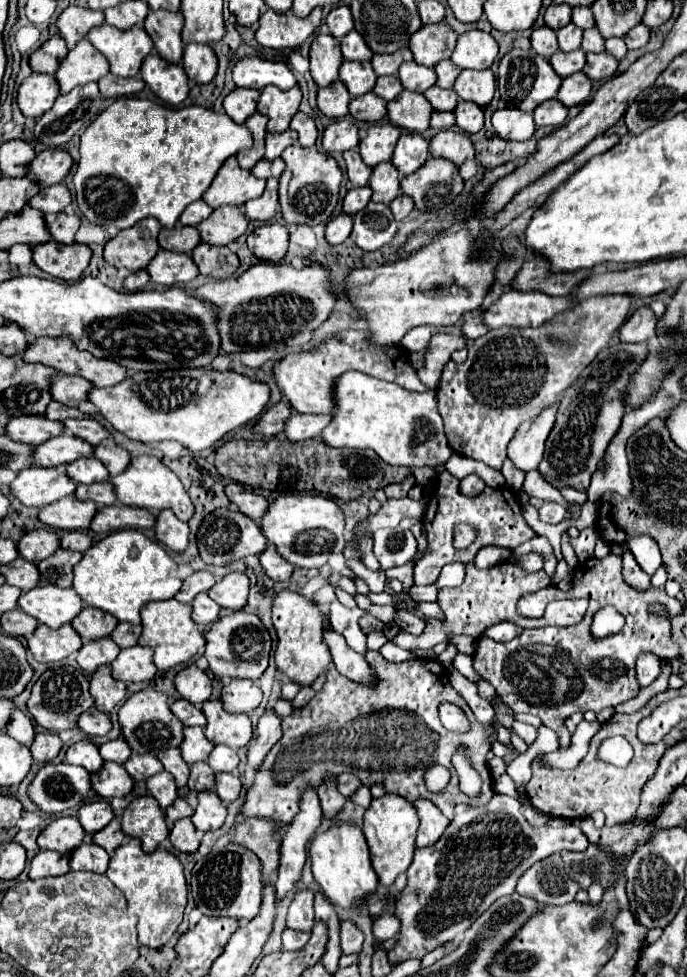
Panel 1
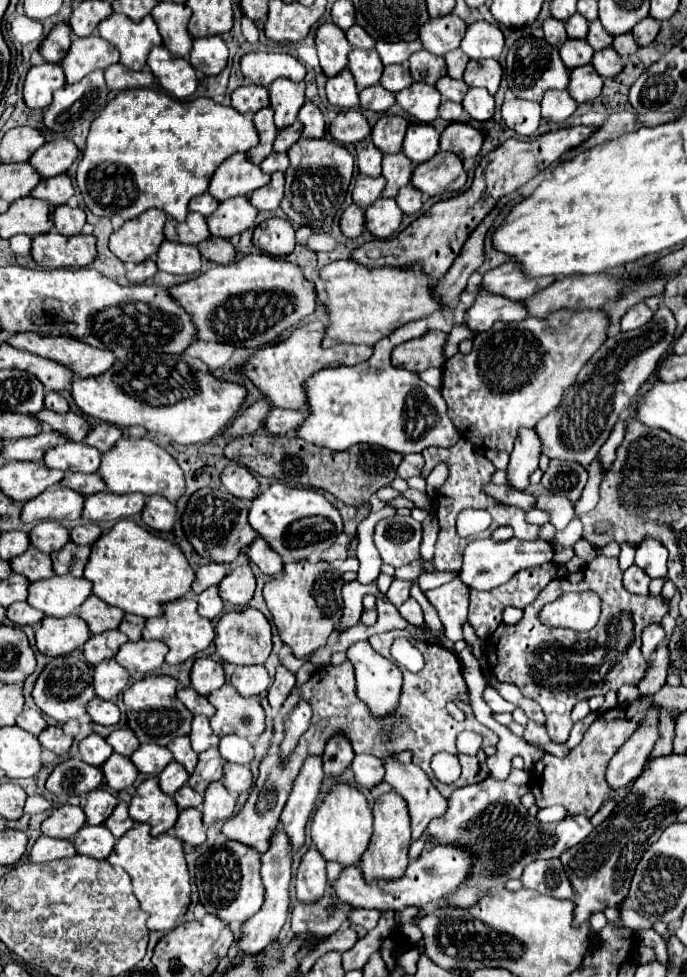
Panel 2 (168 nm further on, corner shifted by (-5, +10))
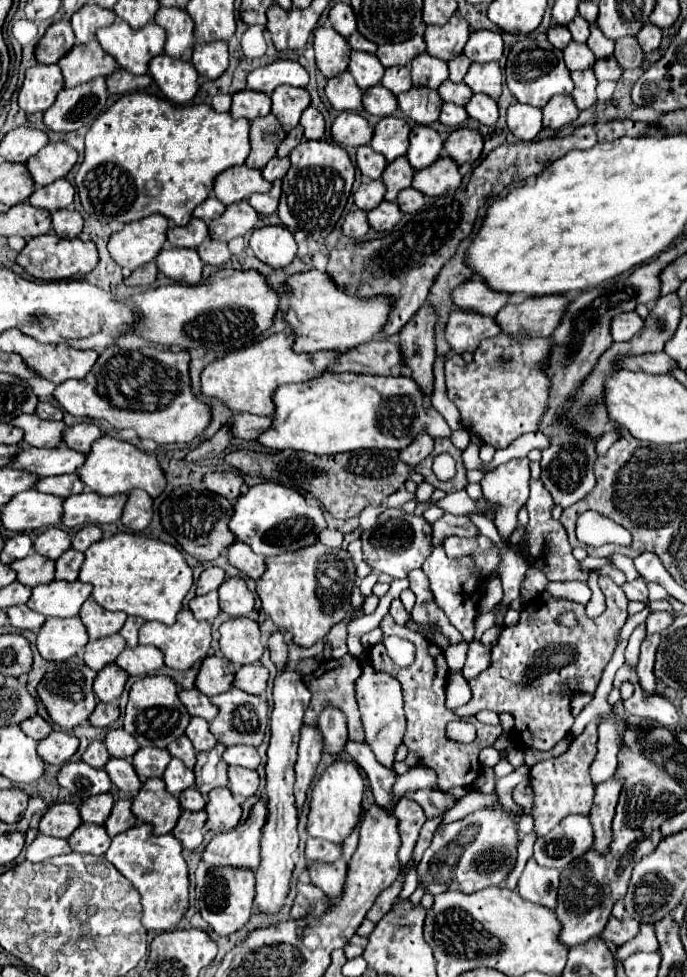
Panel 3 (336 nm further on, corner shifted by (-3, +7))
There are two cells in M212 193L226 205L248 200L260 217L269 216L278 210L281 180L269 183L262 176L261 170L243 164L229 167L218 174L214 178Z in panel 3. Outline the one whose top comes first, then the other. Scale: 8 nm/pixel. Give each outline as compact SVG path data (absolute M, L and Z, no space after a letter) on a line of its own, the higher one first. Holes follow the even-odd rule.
M246 164L229 167L214 178L213 195L222 203L237 203L247 200L253 193L266 193L271 183L262 176L261 170L251 169Z
M281 180L273 181L272 188L266 193L253 193L247 200L260 217L269 216L278 210L281 196Z

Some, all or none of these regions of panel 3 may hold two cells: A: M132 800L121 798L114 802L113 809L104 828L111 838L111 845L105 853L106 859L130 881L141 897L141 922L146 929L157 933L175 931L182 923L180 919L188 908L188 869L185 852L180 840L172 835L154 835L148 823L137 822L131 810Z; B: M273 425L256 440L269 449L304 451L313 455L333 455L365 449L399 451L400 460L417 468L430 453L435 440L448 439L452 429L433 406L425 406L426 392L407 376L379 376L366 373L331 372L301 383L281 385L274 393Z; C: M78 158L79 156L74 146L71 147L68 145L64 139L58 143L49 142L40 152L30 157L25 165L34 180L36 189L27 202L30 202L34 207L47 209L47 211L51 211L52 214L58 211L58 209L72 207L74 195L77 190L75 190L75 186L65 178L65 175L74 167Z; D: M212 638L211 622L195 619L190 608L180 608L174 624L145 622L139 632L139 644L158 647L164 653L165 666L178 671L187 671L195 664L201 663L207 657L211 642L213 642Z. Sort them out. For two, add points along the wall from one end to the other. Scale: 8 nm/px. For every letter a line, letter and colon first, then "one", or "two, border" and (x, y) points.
A: two, border (138, 823), (124, 831), (111, 838)
B: two, border (434, 440), (423, 431), (399, 452)
C: two, border (64, 178), (56, 178), (50, 184), (36, 186)
D: one

